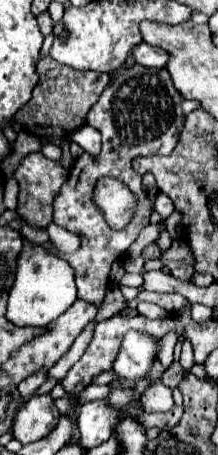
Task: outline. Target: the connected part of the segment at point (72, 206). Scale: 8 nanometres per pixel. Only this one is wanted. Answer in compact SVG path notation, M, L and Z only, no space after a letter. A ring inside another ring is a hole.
M134 64L134 66L120 68L118 72L114 72L110 78L110 84L104 88L98 102L90 108L88 124L100 130L102 152L98 156L90 156L90 154L78 156L70 170L66 184L60 188L58 196L54 198L54 222L70 232L84 234L82 246L74 254L62 254L52 246L52 242L44 244L50 252L66 258L70 266L74 268L78 298L100 306L104 298L104 290L110 284L108 274L110 274L112 260L120 258L128 250L128 246L136 240L140 230L148 224L148 218L154 210L154 204L148 200L148 196L144 194L140 186L140 174L136 174L130 168L130 162L136 156L170 154L178 142L186 114L196 110L198 106L200 106L198 100L186 100L176 90L168 70L146 68L146 66ZM102 176L122 180L142 200L142 210L138 210L138 216L134 216L134 220L130 222L130 228L122 232L114 232L112 228L108 228L98 208L94 208L92 190L94 190L96 180Z

